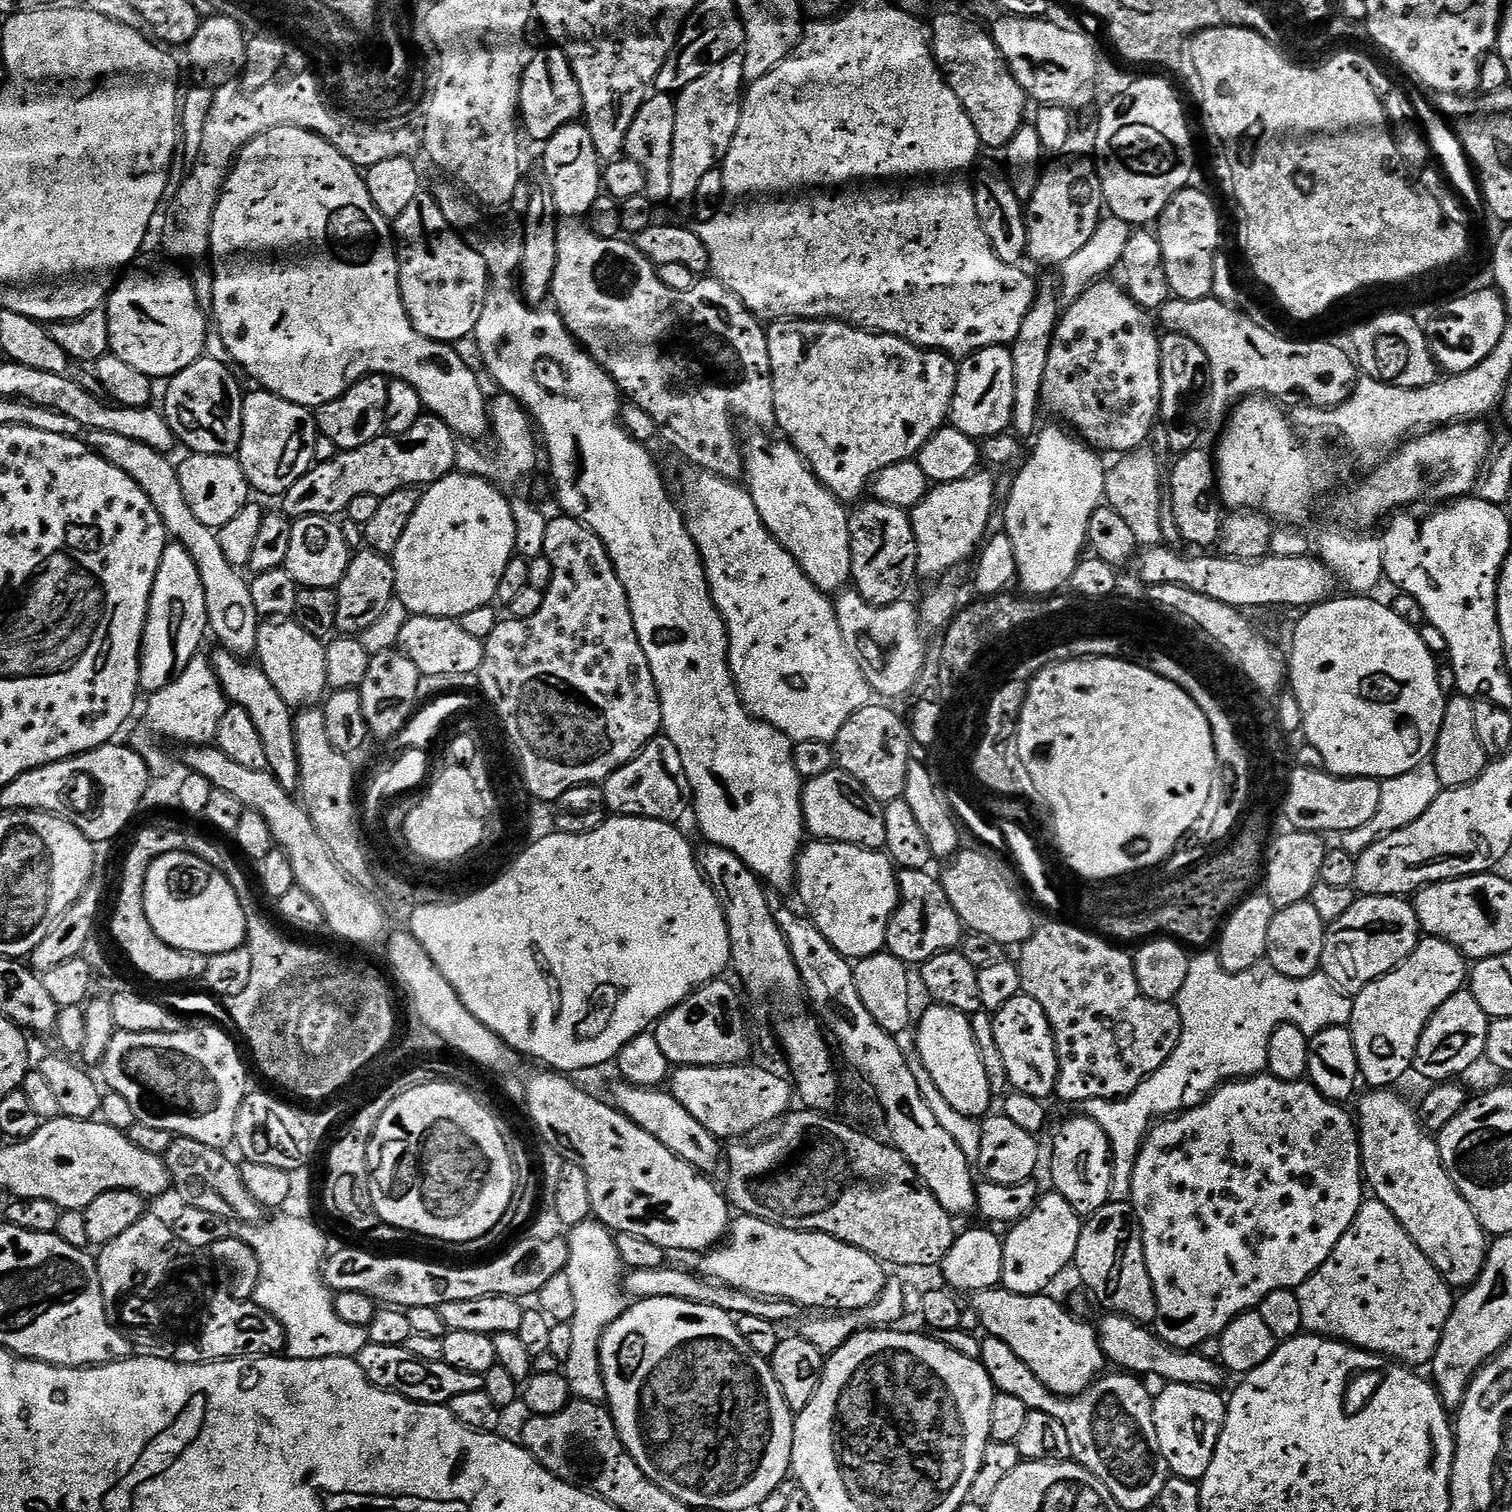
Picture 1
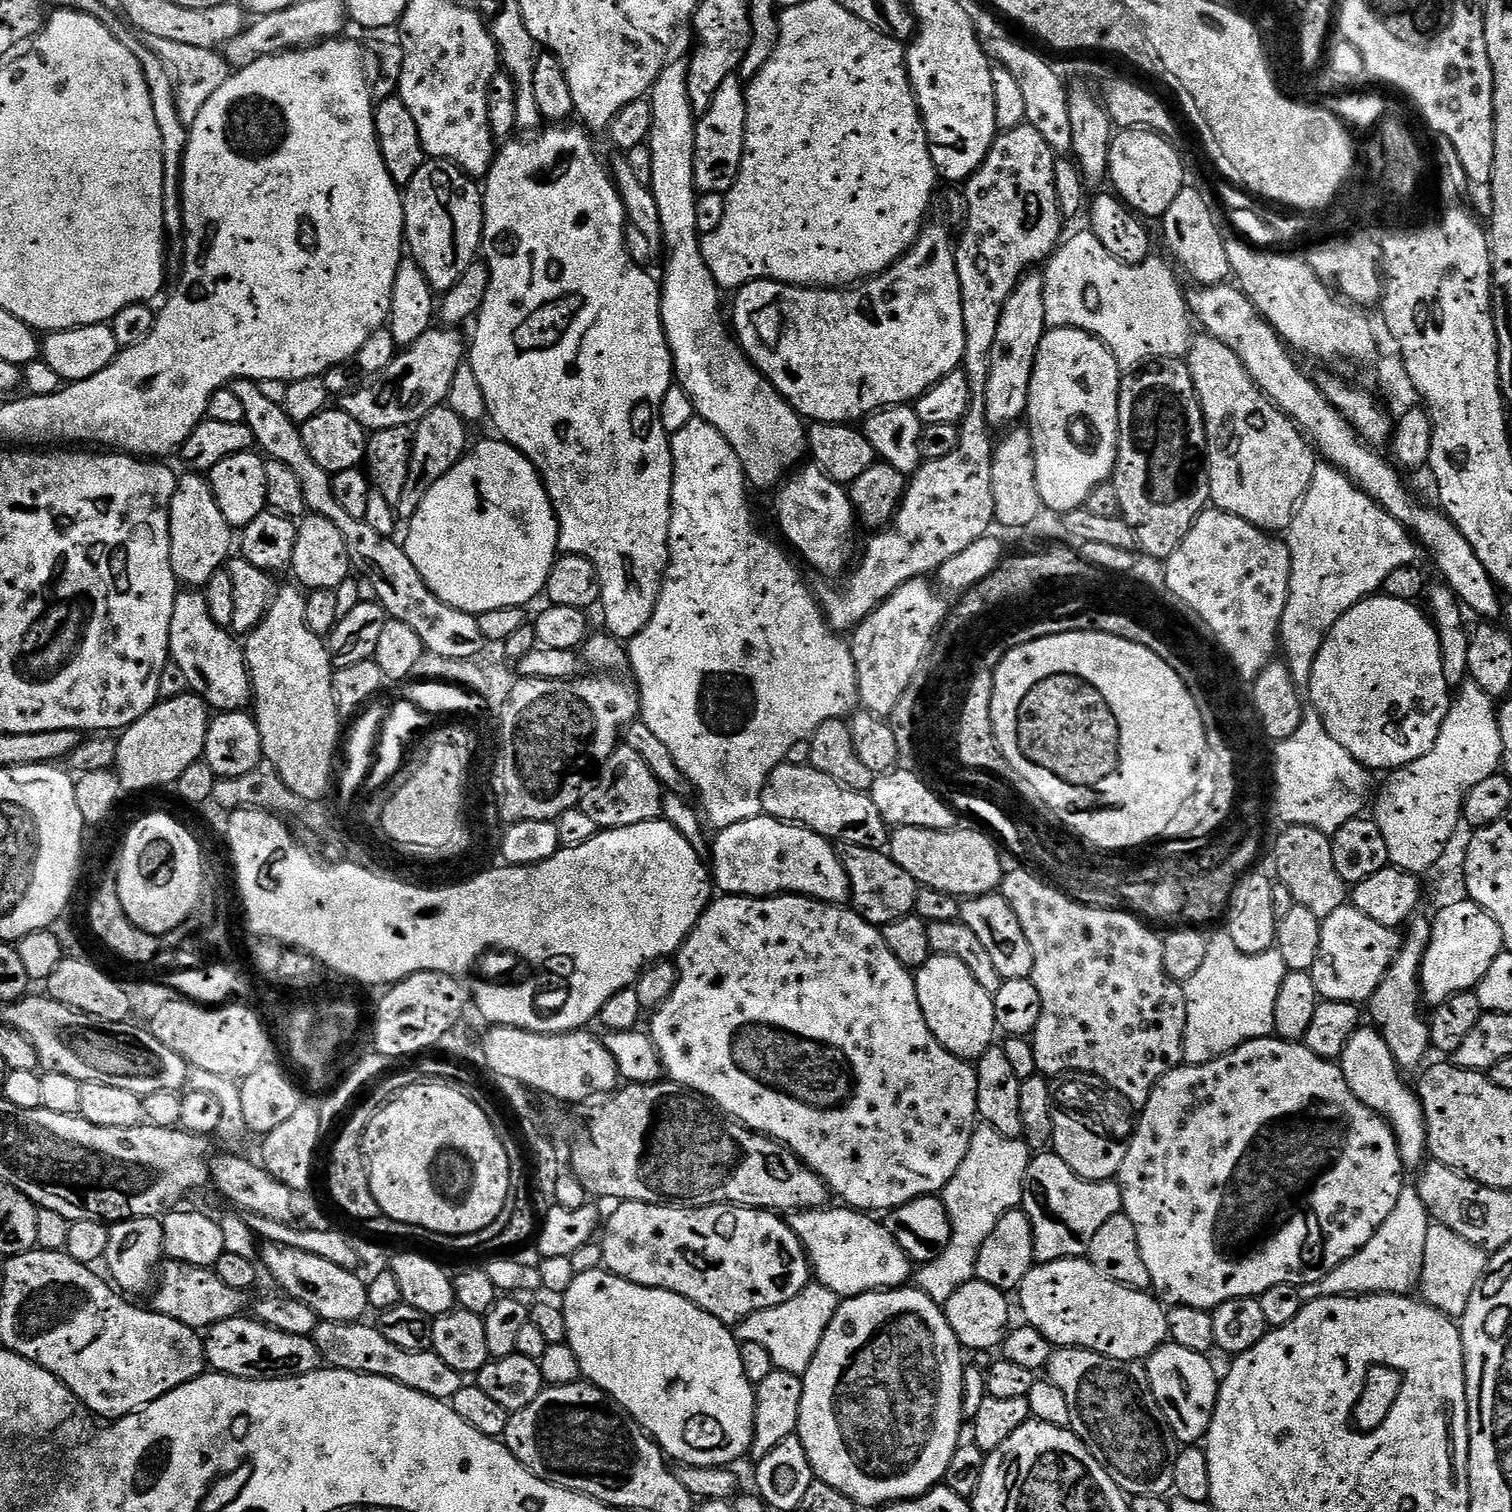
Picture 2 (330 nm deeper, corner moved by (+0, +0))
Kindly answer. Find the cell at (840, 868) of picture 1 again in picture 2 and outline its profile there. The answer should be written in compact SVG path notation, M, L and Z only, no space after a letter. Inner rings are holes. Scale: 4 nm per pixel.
M763 814L746 822L734 822L734 826L719 829L715 835L710 844L710 876L721 893L729 896L791 894L809 896L823 904L849 903L844 861L833 841L825 836L801 824L785 824Z

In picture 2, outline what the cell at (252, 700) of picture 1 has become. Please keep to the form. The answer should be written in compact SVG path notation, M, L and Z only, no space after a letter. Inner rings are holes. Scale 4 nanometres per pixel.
M177 591L174 618L170 618L170 660L180 667L187 687L201 696L209 709L239 712L253 703L252 677L244 661L241 641L235 639L239 640L228 628L214 622L203 591Z

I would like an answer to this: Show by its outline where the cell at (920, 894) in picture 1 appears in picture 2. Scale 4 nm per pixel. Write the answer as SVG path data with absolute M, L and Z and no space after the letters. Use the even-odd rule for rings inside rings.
M848 846L843 849L842 859L851 907L863 920L883 926L915 913L917 882L906 874L906 870L902 870L902 866L898 866L898 862L892 860L887 851Z

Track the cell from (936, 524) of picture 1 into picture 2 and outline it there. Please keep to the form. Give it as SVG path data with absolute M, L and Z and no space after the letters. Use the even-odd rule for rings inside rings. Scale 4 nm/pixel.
M1032 270L1020 279L1010 298L1006 298L1002 318L998 318L998 335L994 338L994 350L990 352L990 374L984 395L986 418L993 429L1007 429L1017 423L1015 420L1019 416L1021 419L1027 413L1030 378L1034 374L1038 346L1048 329L1044 277L1039 271Z

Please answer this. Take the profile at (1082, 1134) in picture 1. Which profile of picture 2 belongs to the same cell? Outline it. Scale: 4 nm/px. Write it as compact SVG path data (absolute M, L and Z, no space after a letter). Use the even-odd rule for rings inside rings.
M1080 1074L1060 1083L1052 1090L1054 1130L1051 1147L1056 1155L1084 1180L1110 1180L1119 1177L1134 1131L1132 1105L1114 1089L1102 1086L1094 1076Z

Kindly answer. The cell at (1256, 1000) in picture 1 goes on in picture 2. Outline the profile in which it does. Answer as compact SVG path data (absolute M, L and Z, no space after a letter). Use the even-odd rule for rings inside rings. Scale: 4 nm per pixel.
M1226 930L1211 934L1208 940L1206 958L1202 966L1188 980L1183 981L1186 994L1186 1034L1184 1035L1185 1065L1205 1064L1217 1060L1228 1052L1233 1052L1251 1040L1260 1040L1263 1036L1272 1036L1274 1026L1274 1002L1278 1002L1278 990L1282 990L1282 982L1288 973L1286 962L1282 962L1282 954L1275 950L1262 954L1242 954L1238 946L1234 946L1234 938Z

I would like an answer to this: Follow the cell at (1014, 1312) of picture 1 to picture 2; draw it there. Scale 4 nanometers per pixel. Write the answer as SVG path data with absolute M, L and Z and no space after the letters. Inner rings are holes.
M847 1206L832 1207L805 1208L793 1212L787 1217L788 1224L802 1242L804 1252L808 1256L810 1272L815 1283L826 1286L835 1296L841 1298L861 1296L867 1292L891 1290L907 1285L913 1275L914 1268L907 1254L902 1250L902 1246L898 1246L898 1242L894 1242L890 1230L885 1228L875 1215Z

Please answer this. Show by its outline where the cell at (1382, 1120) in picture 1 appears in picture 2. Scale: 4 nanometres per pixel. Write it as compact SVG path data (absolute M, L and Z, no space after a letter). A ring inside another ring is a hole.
M1371 1027L1357 1028L1350 1042L1346 1042L1346 1050L1342 1050L1338 1063L1354 1098L1361 1100L1367 1108L1373 1108L1392 1128L1398 1142L1400 1161L1405 1169L1416 1170L1425 1163L1429 1155L1424 1108L1413 1085L1411 1088L1404 1081L1404 1076L1400 1073L1401 1065L1398 1063L1397 1053L1392 1051L1392 1045L1384 1039L1383 1031L1379 1027Z

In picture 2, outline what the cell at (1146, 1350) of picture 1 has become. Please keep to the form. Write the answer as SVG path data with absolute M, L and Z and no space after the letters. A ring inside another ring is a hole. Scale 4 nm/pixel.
M1084 1258L1037 1263L1020 1283L1018 1295L1023 1319L1054 1346L1085 1348L1106 1358L1144 1362L1169 1339L1168 1314L1155 1295L1110 1282L1110 1278L1101 1276L1099 1270Z

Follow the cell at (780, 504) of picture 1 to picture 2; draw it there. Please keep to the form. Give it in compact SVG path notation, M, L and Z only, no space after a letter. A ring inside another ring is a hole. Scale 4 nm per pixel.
M670 62L656 79L656 84L650 93L652 130L646 141L654 158L650 187L654 194L654 202L658 202L658 214L662 218L662 244L663 247L668 247L668 261L664 264L664 280L662 276L660 284L660 317L668 339L668 349L672 351L675 383L689 395L690 402L695 408L695 415L699 419L710 422L710 426L714 426L714 430L718 430L718 434L722 434L722 438L726 438L726 442L734 446L734 454L738 454L744 467L744 474L753 489L772 487L775 489L785 479L786 473L795 469L801 463L799 460L808 452L806 424L800 413L777 392L775 386L760 373L760 369L744 355L743 348L730 335L729 329L727 327L724 329L716 321L720 316L722 289L710 274L700 249L702 237L696 217L698 193L694 182L694 142L698 116L691 106L687 76L687 63Z

